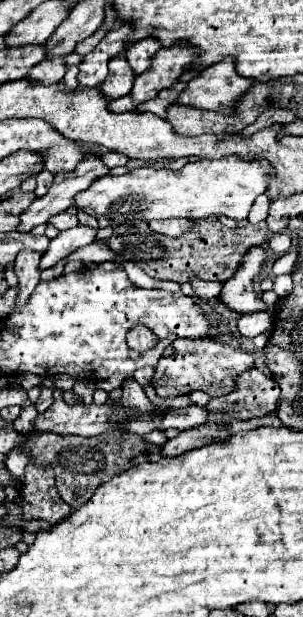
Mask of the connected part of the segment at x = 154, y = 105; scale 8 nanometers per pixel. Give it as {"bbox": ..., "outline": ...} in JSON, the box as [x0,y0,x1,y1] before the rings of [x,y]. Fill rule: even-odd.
{"bbox":[137,87,181,117],"outline":[[[171,87],[171,89],[163,89],[155,99],[149,99],[149,101],[145,101],[145,103],[141,103],[139,107],[137,107],[137,111],[149,111],[149,113],[155,113],[155,115],[159,115],[159,117],[167,117],[167,107],[177,99],[181,95],[181,91],[177,91],[175,87]]]}

